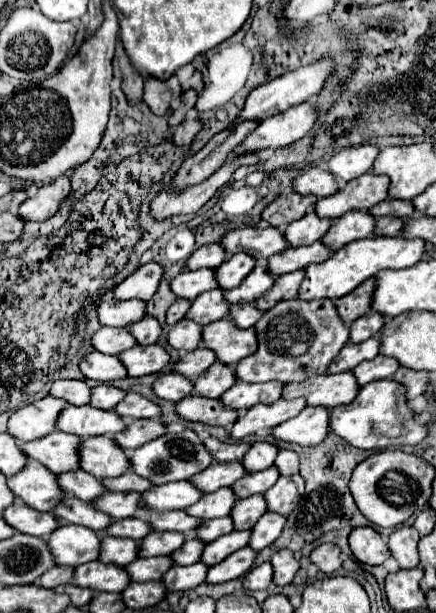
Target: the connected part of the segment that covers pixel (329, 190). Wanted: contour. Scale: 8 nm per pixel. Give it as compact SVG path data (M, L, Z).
M313 167L303 171L295 181L293 187L301 195L317 195L317 197L329 197L339 191L339 183L331 173L327 173L321 167Z

